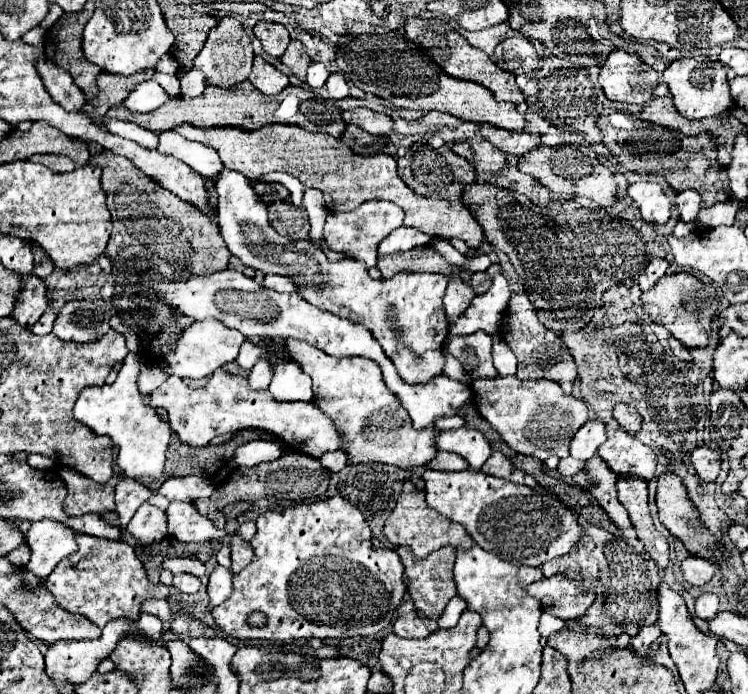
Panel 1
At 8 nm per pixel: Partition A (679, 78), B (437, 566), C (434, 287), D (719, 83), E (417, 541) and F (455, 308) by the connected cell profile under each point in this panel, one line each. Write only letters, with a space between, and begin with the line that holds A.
A D
B
C
E
F

